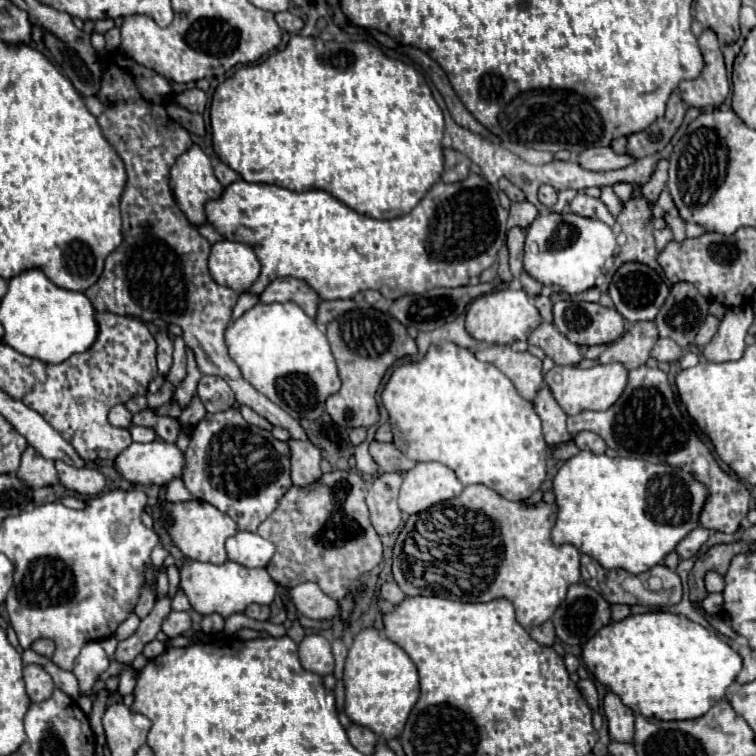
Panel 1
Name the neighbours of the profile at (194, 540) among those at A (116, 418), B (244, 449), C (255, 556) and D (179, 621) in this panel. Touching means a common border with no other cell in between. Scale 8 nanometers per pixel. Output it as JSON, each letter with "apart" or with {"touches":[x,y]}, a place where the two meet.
{"A":"apart","B":{"touches":[219,510]},"C":{"touches":[225,543]},"D":"apart"}

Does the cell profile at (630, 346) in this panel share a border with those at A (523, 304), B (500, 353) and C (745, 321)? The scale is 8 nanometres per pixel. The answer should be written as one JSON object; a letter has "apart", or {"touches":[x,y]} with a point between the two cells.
{"A":"apart","B":"apart","C":"apart"}

